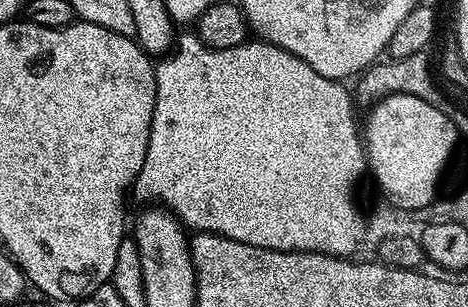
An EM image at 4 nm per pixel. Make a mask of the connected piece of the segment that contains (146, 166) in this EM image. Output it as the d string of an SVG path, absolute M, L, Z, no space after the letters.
M190 34L190 36L178 35L168 55L156 61L155 71L157 74L157 97L155 98L153 121L149 127L149 145L147 146L145 161L135 181L135 189L137 188L138 194L141 195L143 199L153 200L149 202L156 202L158 205L164 206L181 221L186 229L196 230L197 232L213 232L217 236L226 236L235 242L243 242L247 246L259 246L260 248L266 248L272 252L322 252L328 256L343 256L346 258L352 257L354 253L356 253L353 251L360 246L361 239L364 241L367 236L367 216L364 211L361 213L361 208L357 205L357 183L360 182L361 175L366 175L367 161L365 159L363 136L359 131L359 120L353 117L353 104L355 105L355 100L351 95L350 89L349 92L345 89L346 85L344 83L332 80L331 78L323 78L323 74L311 70L311 66L307 66L307 62L303 62L303 58L299 58L295 54L291 54L287 50L283 50L274 44L246 42L234 48L219 50L209 48L196 34Z

